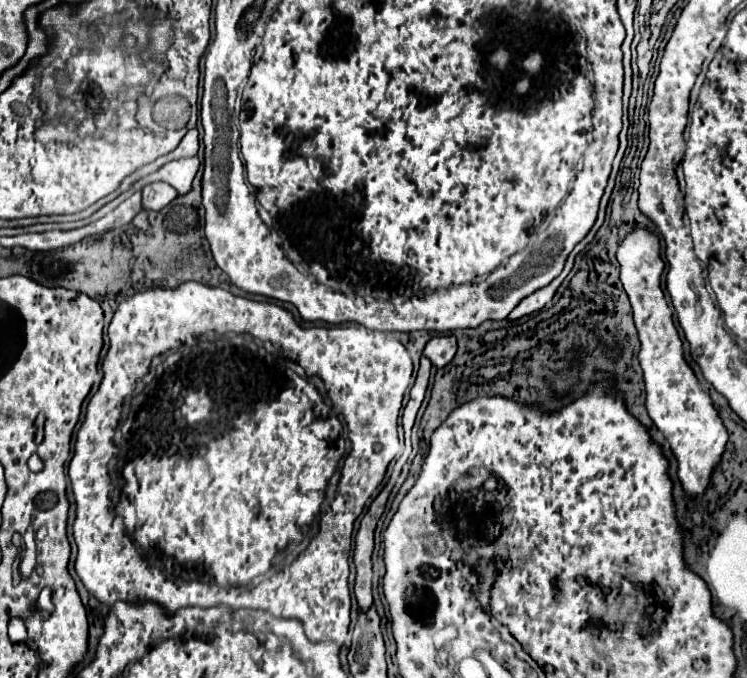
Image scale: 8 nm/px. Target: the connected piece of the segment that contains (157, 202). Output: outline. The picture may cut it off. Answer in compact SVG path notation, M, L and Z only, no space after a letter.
M153 182L143 188L143 208L147 210L161 210L165 208L173 198L177 196L177 190L171 188L165 182Z

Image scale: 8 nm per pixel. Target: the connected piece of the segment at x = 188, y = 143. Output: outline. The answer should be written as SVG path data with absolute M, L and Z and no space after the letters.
M189 130L189 132L185 134L185 138L179 142L179 146L177 146L175 150L171 150L167 156L161 156L159 160L147 164L147 168L137 168L137 170L127 178L127 190L131 188L131 184L133 184L135 180L139 180L139 176L135 176L135 174L139 174L139 172L153 172L153 170L157 170L159 166L163 166L163 164L167 164L167 162L171 162L171 160L183 158L183 156L195 156L195 154L197 154L197 148L199 148L197 130Z

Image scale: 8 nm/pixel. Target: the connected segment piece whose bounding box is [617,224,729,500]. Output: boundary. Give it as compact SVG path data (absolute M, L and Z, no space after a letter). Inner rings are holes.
M633 224L631 232L619 244L617 262L621 266L621 282L629 296L639 332L639 362L645 374L647 412L671 446L671 452L677 460L677 478L685 496L695 500L705 492L713 470L721 462L729 436L709 394L701 390L691 366L683 356L681 340L673 324L673 314L661 290L665 262L661 260L659 250L659 236L641 224Z

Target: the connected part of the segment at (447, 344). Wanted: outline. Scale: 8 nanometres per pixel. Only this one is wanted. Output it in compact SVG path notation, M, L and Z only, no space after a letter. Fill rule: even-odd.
M435 336L427 342L423 354L431 360L435 368L443 368L451 362L451 358L455 356L455 350L457 350L455 336Z

